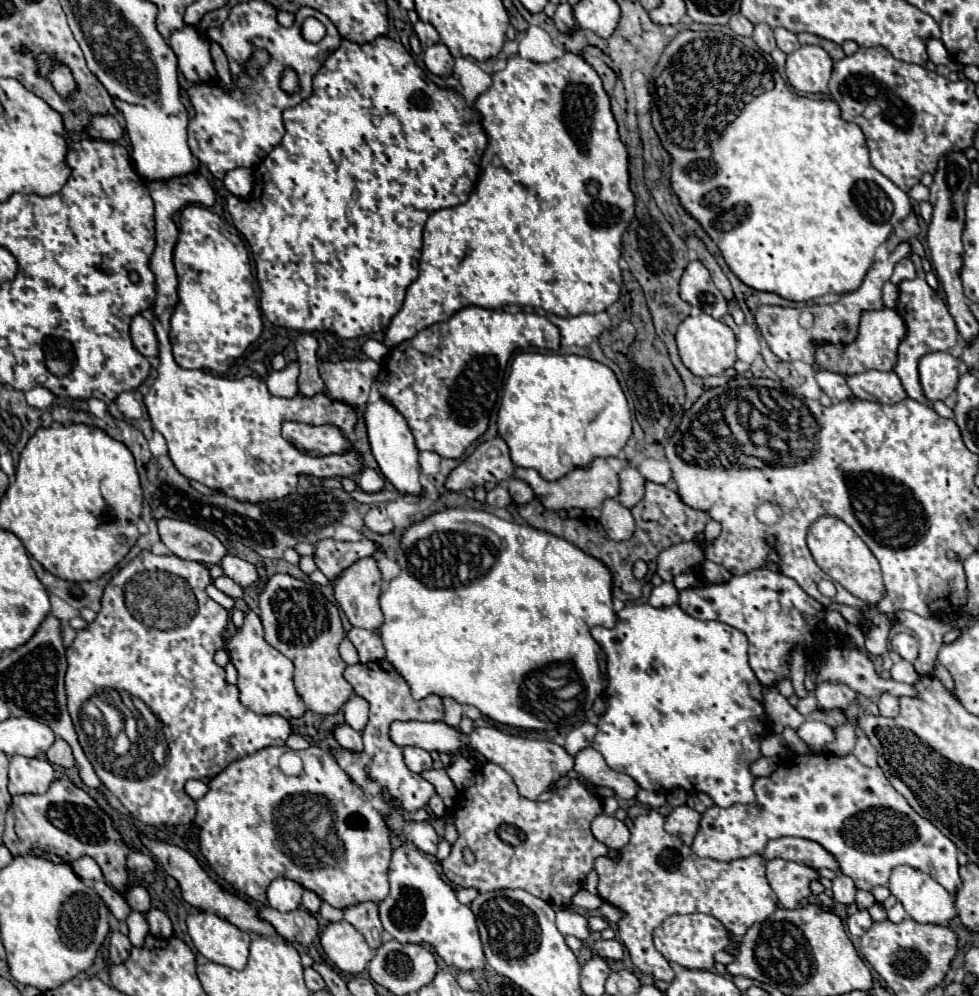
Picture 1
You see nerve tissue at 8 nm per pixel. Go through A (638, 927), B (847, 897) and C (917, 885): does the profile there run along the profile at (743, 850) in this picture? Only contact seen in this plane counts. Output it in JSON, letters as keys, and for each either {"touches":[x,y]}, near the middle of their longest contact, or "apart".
{"A":{"touches":[722,860]},"B":{"touches":[850,878]},"C":{"touches":[921,871]}}

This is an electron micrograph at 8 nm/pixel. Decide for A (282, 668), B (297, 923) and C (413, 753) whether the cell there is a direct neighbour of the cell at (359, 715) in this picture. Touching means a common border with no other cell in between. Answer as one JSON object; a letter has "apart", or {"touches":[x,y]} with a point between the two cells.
{"A":"apart","B":"apart","C":"apart"}

